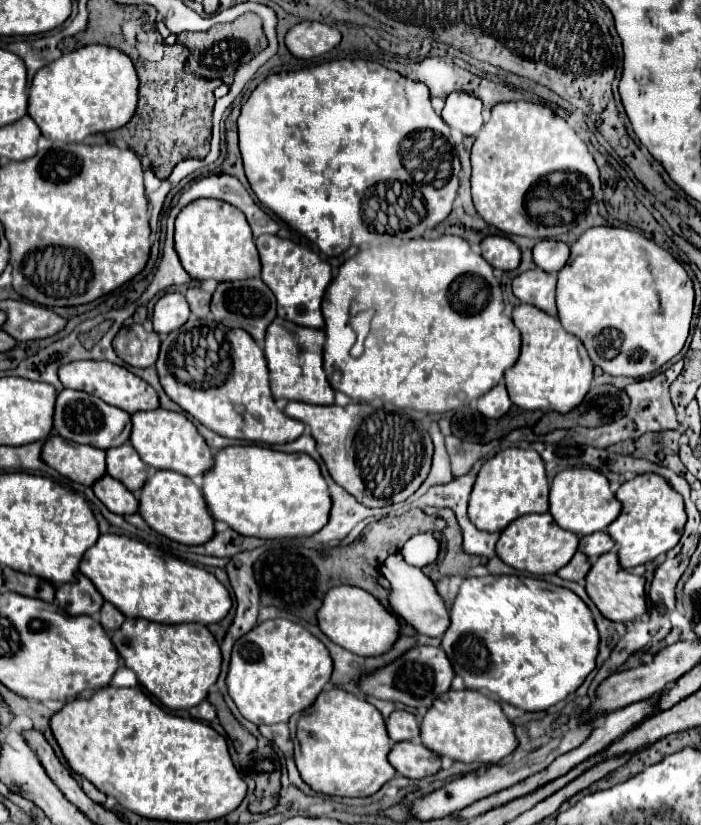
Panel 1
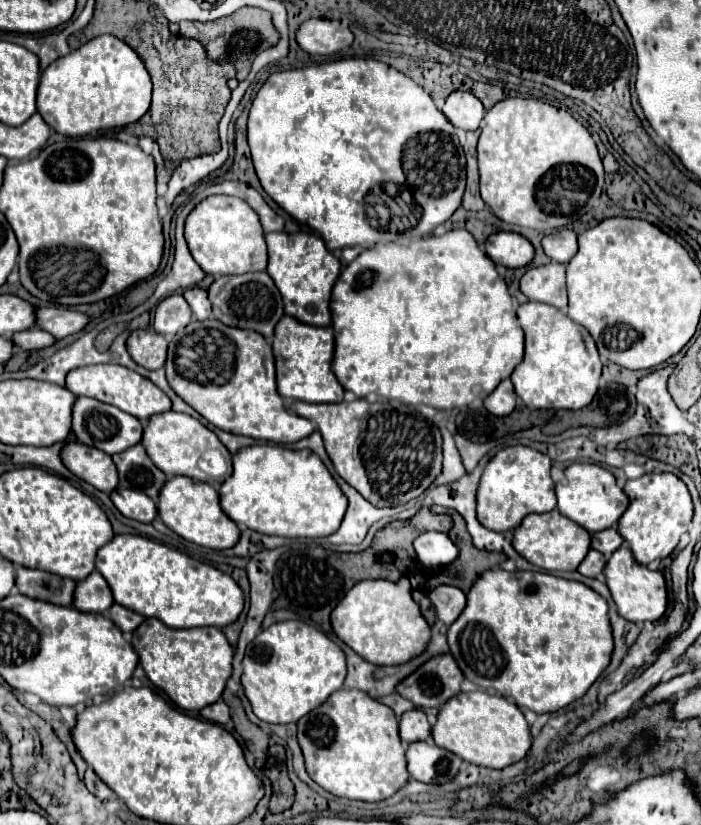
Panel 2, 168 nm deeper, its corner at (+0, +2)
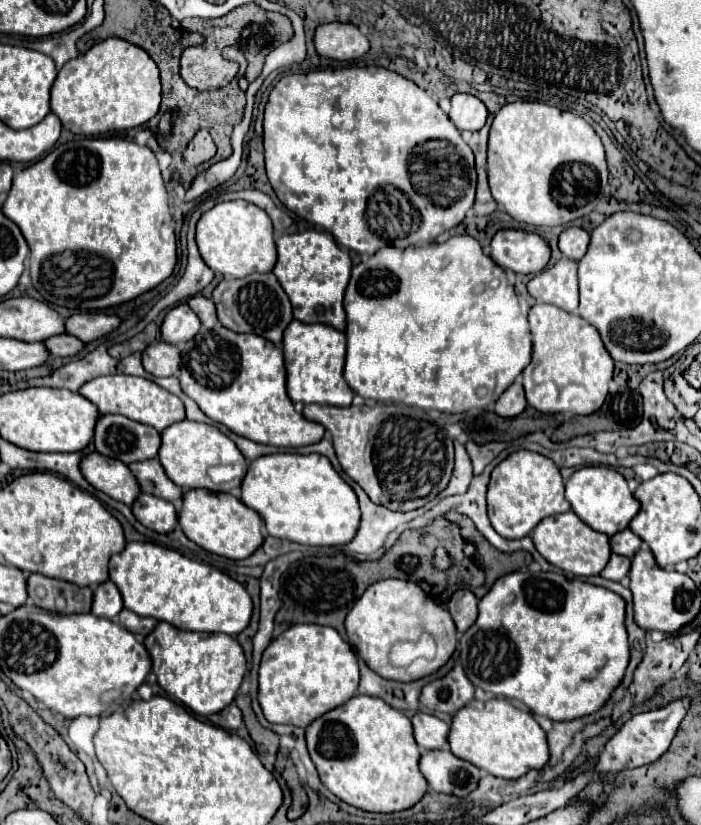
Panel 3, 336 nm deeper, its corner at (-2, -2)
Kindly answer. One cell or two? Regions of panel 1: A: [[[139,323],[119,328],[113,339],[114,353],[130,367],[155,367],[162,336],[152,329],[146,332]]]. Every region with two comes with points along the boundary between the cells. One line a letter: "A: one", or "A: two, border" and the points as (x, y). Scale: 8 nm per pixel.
A: one

